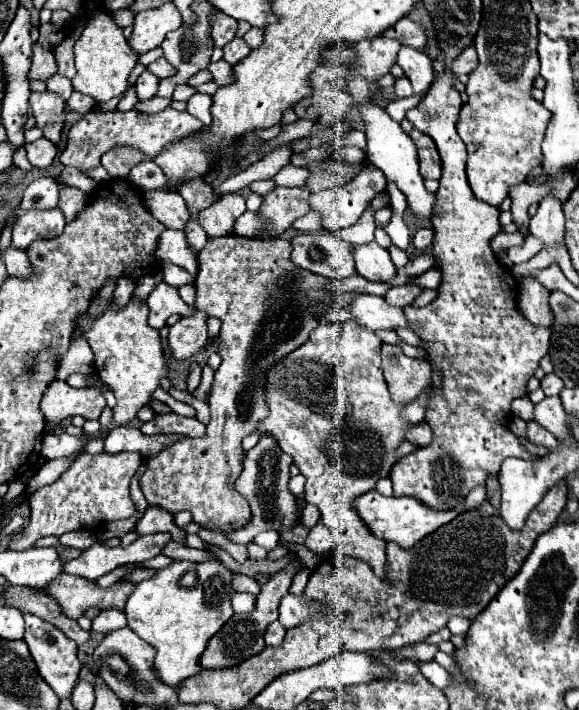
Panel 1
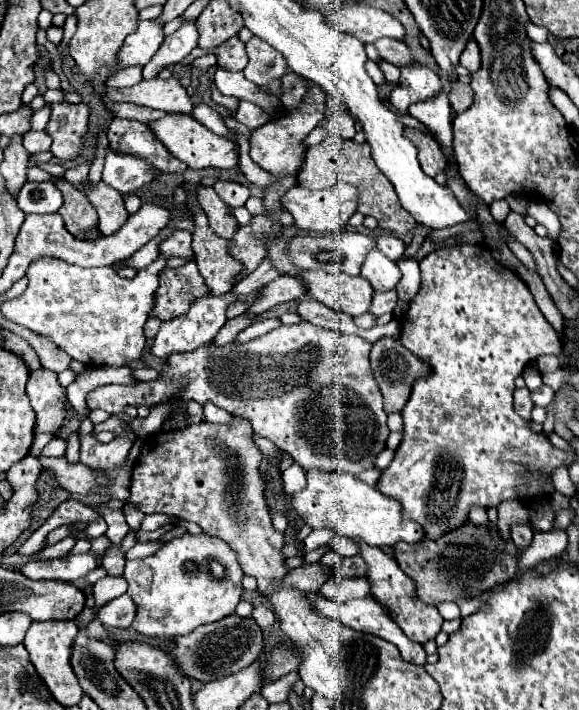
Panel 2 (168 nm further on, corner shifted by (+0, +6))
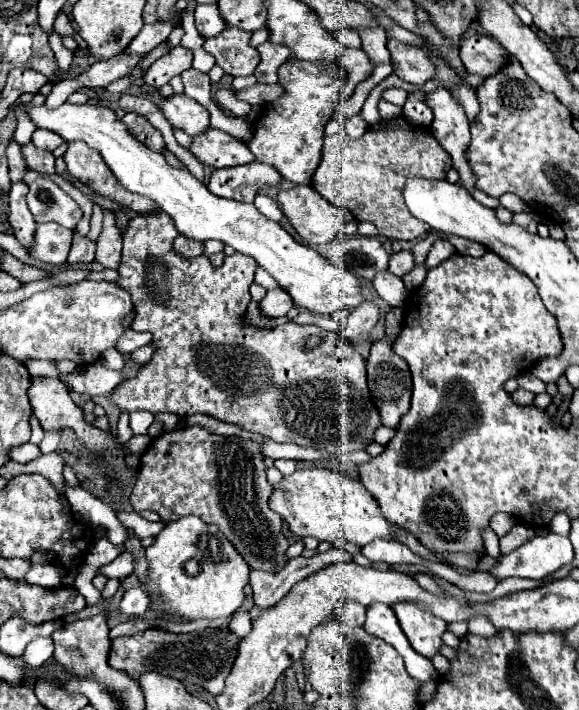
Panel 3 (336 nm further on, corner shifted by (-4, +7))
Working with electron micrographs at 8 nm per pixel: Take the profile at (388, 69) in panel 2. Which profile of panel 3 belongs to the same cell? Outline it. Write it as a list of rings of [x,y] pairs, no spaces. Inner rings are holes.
[[[376,28],[376,32],[358,32],[362,38],[362,48],[370,56],[372,64],[392,64],[390,52],[386,48],[386,30]]]

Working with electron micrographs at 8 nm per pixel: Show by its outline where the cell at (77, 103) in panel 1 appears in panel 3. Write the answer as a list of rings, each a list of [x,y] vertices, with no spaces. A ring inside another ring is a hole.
[[[174,94],[170,98],[162,98],[162,104],[158,108],[172,126],[184,130],[190,136],[204,134],[204,130],[210,126],[208,110],[186,94]]]

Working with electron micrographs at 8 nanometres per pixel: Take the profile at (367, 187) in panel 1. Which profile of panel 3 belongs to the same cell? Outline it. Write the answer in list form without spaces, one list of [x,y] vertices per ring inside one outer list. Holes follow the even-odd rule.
[[[298,184],[290,190],[278,192],[278,204],[280,204],[282,212],[286,214],[286,218],[290,220],[290,224],[294,226],[294,230],[308,244],[326,244],[326,242],[330,242],[332,238],[336,238],[340,234],[344,224],[354,220],[348,210],[324,200],[316,190],[312,190],[310,186],[304,186],[304,184]]]

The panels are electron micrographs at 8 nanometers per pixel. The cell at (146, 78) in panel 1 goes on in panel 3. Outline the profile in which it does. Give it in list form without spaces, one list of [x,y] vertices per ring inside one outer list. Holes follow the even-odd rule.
[[[198,4],[194,16],[196,16],[196,28],[206,40],[226,28],[226,24],[220,20],[220,12],[216,4]]]

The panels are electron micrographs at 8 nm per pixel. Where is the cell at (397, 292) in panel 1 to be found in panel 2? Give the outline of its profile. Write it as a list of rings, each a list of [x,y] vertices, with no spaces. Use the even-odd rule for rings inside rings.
[[[386,291],[386,293],[374,293],[372,297],[372,305],[368,309],[368,313],[372,315],[384,315],[384,313],[392,313],[394,307],[396,307],[396,301],[398,301],[398,295],[396,291]]]

